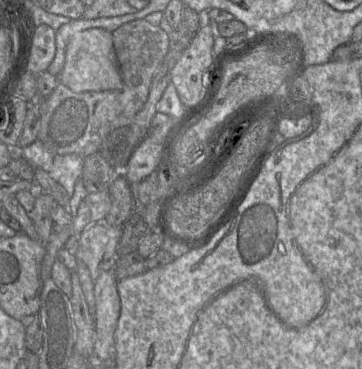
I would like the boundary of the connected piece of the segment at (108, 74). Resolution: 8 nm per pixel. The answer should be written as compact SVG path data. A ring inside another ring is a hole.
M90 28L75 33L66 47L65 63L59 82L75 93L122 90L123 81L113 46L112 32Z

